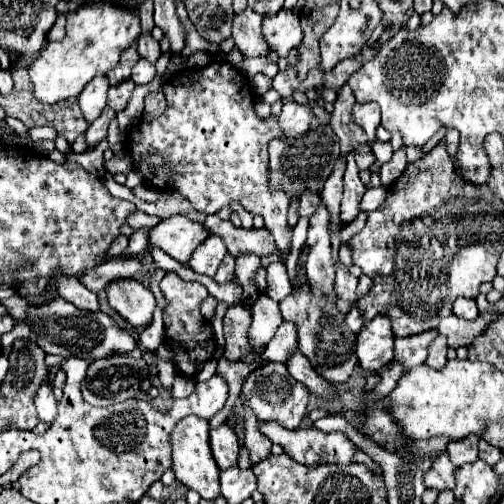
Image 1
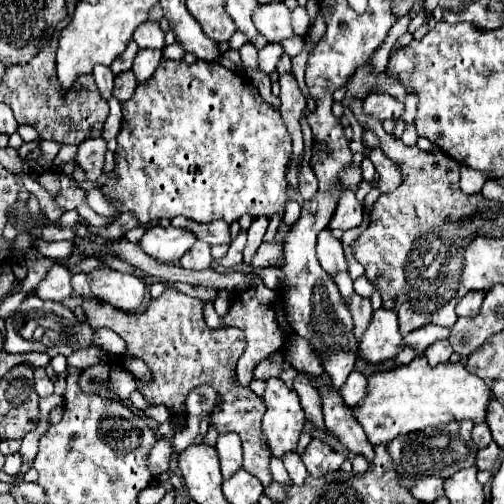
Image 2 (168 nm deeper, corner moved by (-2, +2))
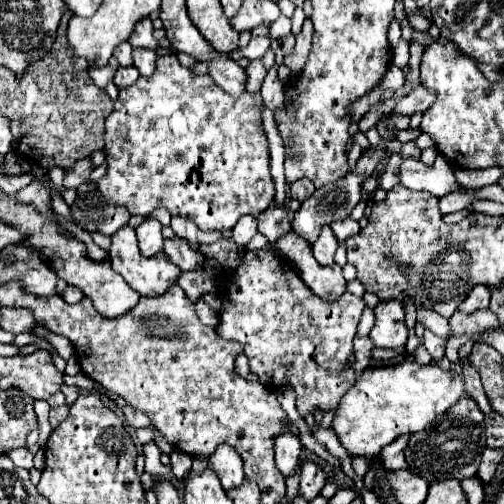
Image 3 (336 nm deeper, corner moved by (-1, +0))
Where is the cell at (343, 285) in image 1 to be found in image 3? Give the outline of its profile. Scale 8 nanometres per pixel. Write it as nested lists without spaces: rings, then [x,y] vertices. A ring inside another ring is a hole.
[[[323,226],[317,242],[313,244],[313,256],[315,256],[315,260],[317,260],[319,264],[325,264],[325,266],[335,264],[333,256],[335,256],[337,246],[339,246],[339,244],[337,244],[331,228],[329,228],[329,226]]]

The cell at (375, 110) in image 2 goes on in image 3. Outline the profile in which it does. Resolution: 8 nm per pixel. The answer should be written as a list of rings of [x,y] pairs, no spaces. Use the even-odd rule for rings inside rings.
[[[417,86],[411,90],[395,108],[395,114],[415,114],[415,112],[425,112],[431,104],[435,102],[435,92],[427,92],[427,88]]]

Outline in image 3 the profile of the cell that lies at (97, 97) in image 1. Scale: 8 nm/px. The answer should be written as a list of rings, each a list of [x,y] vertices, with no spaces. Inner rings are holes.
[[[111,58],[103,68],[89,68],[89,76],[91,76],[91,80],[93,80],[99,88],[105,88],[105,86],[113,80],[117,66],[119,66],[117,60]]]

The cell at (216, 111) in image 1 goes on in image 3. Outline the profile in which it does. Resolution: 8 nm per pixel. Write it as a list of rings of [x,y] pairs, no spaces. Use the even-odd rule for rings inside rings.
[[[173,54],[157,58],[157,68],[155,68],[153,76],[149,76],[149,78],[141,76],[135,84],[131,84],[131,88],[119,90],[115,108],[105,120],[105,160],[107,160],[107,172],[99,180],[99,190],[109,202],[125,206],[131,214],[139,214],[139,216],[151,216],[151,212],[155,208],[167,208],[173,216],[179,214],[179,216],[193,220],[205,232],[231,230],[235,226],[235,222],[245,214],[259,216],[263,210],[267,210],[269,202],[275,196],[275,184],[269,174],[269,146],[267,146],[267,136],[263,134],[263,122],[261,122],[261,94],[245,92],[241,98],[233,98],[231,94],[223,92],[211,80],[209,74],[199,76],[199,74],[193,74],[189,68],[183,68],[179,64],[177,56],[173,56]]]

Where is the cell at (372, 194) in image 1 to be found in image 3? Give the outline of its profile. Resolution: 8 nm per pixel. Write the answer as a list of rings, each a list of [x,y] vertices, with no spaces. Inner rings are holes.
[[[441,154],[433,166],[425,166],[419,160],[403,160],[401,184],[409,190],[425,190],[435,198],[463,190],[463,186],[453,176],[453,166]]]

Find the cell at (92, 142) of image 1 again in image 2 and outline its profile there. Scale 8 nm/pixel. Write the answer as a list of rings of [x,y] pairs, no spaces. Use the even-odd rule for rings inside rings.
[[[88,138],[78,146],[76,162],[80,168],[86,170],[88,180],[98,180],[104,174],[104,154],[106,154],[106,140],[104,138]]]

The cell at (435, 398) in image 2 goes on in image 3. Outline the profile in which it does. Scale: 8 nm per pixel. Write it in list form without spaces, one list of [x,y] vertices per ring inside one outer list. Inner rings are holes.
[[[405,360],[395,366],[383,366],[383,368],[367,368],[351,390],[347,390],[339,402],[339,408],[335,412],[333,430],[341,442],[341,446],[347,450],[349,456],[377,456],[387,444],[391,444],[401,434],[411,434],[417,430],[423,430],[431,420],[435,420],[437,414],[447,412],[451,406],[457,404],[457,400],[463,396],[465,384],[463,378],[445,372],[435,364],[417,364],[411,360]]]

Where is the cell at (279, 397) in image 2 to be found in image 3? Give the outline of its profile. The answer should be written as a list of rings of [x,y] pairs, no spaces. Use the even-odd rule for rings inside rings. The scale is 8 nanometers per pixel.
[[[285,432],[275,438],[275,462],[283,476],[293,476],[297,472],[299,452],[301,452],[301,442],[293,434]]]

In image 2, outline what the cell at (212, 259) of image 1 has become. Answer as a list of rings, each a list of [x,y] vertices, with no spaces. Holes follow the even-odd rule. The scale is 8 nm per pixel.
[[[200,240],[188,250],[188,254],[180,258],[180,266],[190,270],[206,270],[210,268],[210,264],[212,264],[212,248]]]

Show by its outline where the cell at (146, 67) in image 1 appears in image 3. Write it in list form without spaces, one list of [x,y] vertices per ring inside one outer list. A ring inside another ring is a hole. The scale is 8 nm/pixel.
[[[149,48],[133,50],[133,64],[135,64],[135,68],[139,70],[141,76],[151,76],[153,74],[155,60],[157,60],[155,50],[149,50]]]

